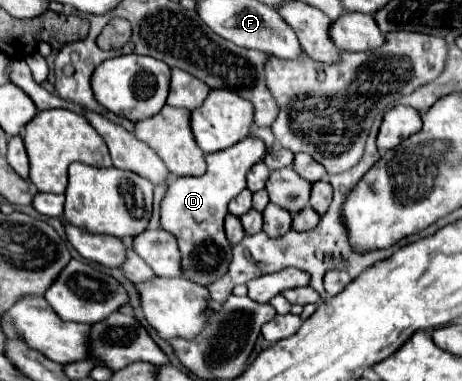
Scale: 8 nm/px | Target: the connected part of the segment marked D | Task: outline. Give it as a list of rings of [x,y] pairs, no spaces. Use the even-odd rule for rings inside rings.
[[[248,135],[238,145],[232,145],[232,149],[224,149],[222,153],[208,153],[208,169],[202,177],[178,177],[168,185],[166,197],[162,201],[160,223],[180,241],[180,249],[184,253],[184,277],[188,281],[210,285],[226,273],[228,261],[232,259],[232,249],[224,235],[228,203],[244,189],[248,171],[260,163],[264,155],[264,141]]]

